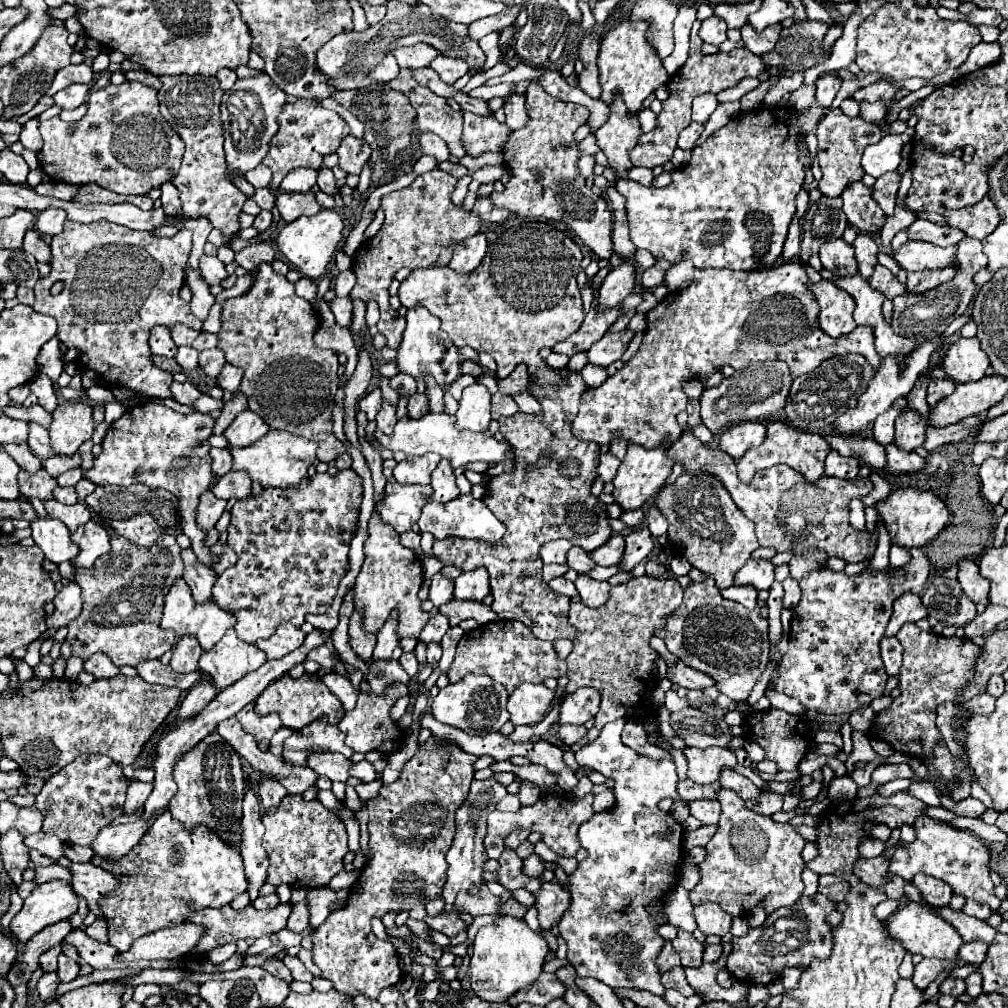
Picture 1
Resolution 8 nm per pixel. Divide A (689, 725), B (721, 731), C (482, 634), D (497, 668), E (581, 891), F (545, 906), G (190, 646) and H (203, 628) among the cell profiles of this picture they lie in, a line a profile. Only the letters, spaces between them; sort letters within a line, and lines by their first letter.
A B
C D
E
F
G
H

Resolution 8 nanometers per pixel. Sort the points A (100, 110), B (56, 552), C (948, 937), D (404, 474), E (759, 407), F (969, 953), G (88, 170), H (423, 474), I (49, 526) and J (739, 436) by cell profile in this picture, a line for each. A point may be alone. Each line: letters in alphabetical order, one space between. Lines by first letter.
A G
B I
C
D H
E
F
J

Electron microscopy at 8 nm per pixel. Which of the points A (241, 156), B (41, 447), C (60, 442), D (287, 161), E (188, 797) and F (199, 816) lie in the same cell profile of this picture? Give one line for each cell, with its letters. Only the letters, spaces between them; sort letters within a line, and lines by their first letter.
A
B
C
D
E F

